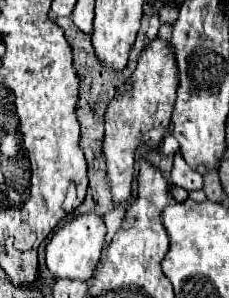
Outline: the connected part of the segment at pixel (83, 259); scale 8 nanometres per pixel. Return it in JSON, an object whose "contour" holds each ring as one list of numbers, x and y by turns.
{"contour":[[86,213,86,215,72,219,70,223,62,225,46,245,46,267,48,267,48,271,56,279,78,279,78,281,90,279,90,275,94,273,94,269,100,261,104,237,106,237,106,227,98,215]]}

